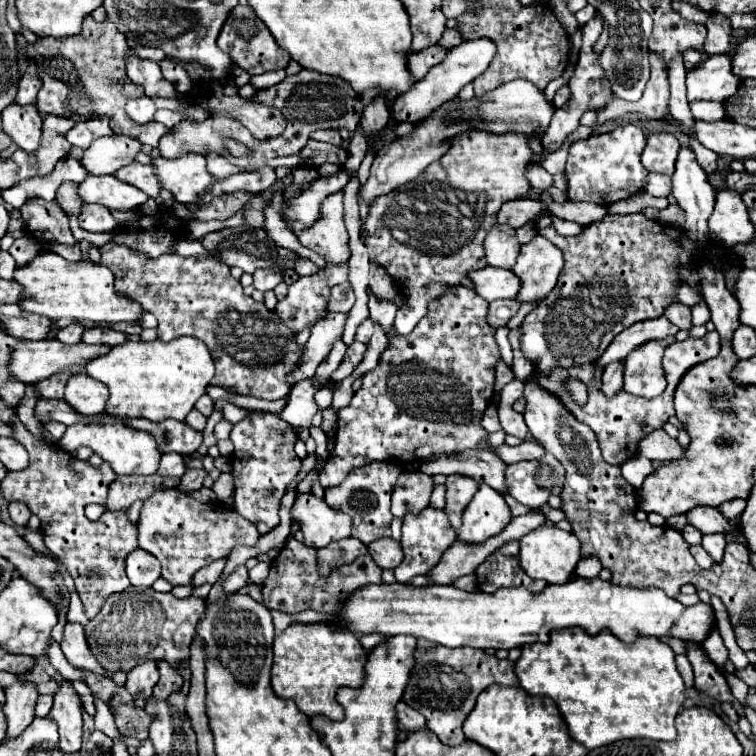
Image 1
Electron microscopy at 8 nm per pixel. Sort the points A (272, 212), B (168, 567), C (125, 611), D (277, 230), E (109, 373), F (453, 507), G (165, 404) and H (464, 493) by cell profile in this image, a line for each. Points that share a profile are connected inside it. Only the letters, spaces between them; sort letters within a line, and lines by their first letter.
A D
B
C
E G
F H

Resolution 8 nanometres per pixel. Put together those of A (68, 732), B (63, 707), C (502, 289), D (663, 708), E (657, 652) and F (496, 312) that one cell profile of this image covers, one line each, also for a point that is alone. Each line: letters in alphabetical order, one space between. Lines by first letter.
A B
C
D E
F

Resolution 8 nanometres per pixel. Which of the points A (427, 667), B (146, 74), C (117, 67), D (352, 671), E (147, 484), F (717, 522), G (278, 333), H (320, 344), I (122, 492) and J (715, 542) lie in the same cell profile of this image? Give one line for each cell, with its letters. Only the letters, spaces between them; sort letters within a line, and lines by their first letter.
A
B
C
D
E I
F
G
H
J

